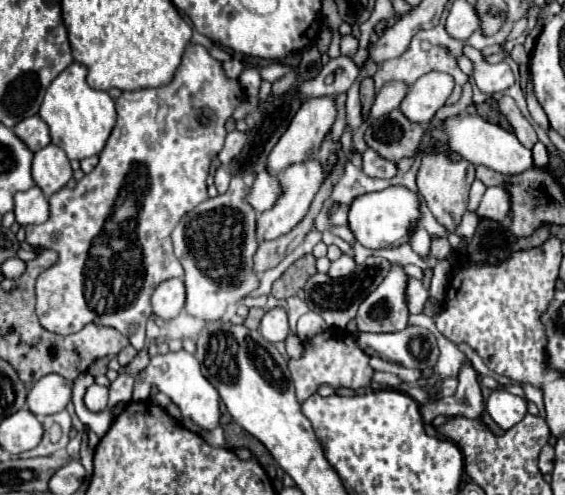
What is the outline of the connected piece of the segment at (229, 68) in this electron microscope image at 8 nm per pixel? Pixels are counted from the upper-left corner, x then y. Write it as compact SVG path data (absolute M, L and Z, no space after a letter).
M238 59L224 61L224 63L222 63L222 69L224 69L224 73L226 73L228 79L236 79L236 77L244 71L244 67L242 67L242 63L240 63Z

